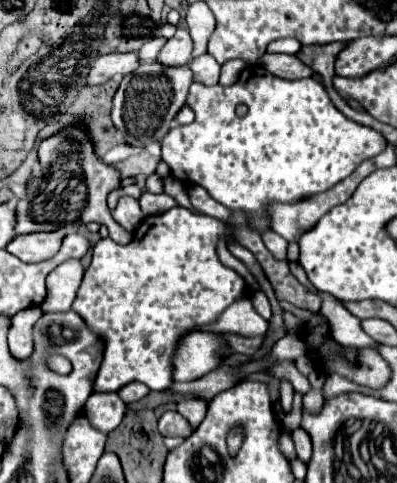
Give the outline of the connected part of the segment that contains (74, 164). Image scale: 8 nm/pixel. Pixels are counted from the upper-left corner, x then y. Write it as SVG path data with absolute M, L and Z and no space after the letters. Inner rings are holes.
M83 126L63 130L43 140L39 146L39 160L43 176L35 176L29 182L29 194L17 204L17 234L53 232L69 224L87 222L111 224L107 194L119 186L119 172L95 158L91 140L87 138ZM99 214L105 218L99 220Z

